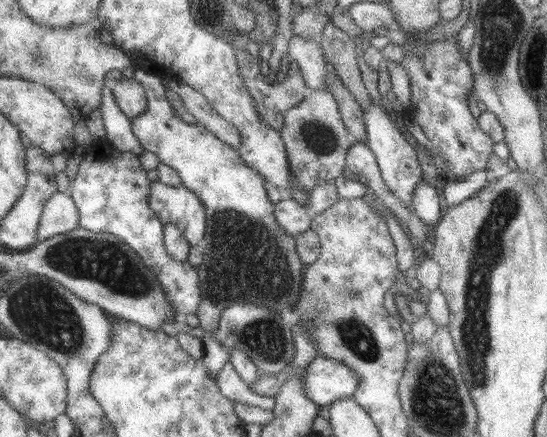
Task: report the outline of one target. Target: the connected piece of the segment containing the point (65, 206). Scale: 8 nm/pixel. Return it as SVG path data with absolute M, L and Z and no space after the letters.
M57 191L45 205L44 214L41 218L38 242L77 230L81 224L81 215L76 201L67 192Z

